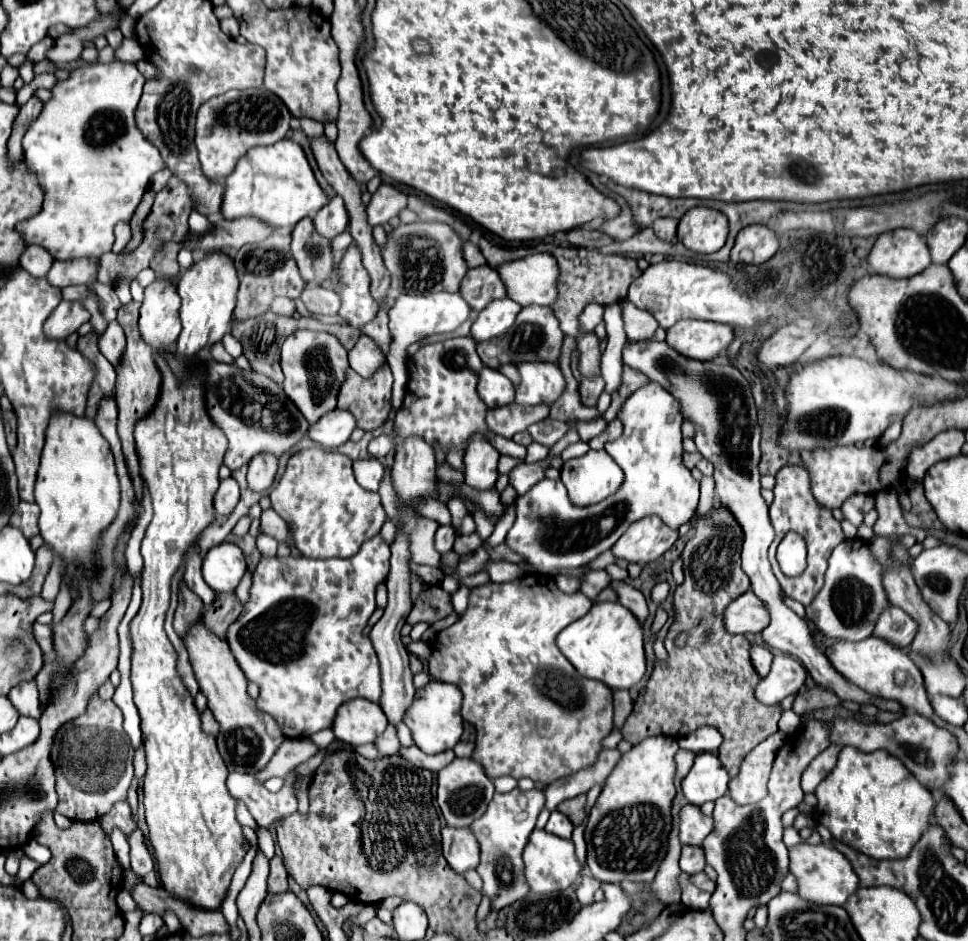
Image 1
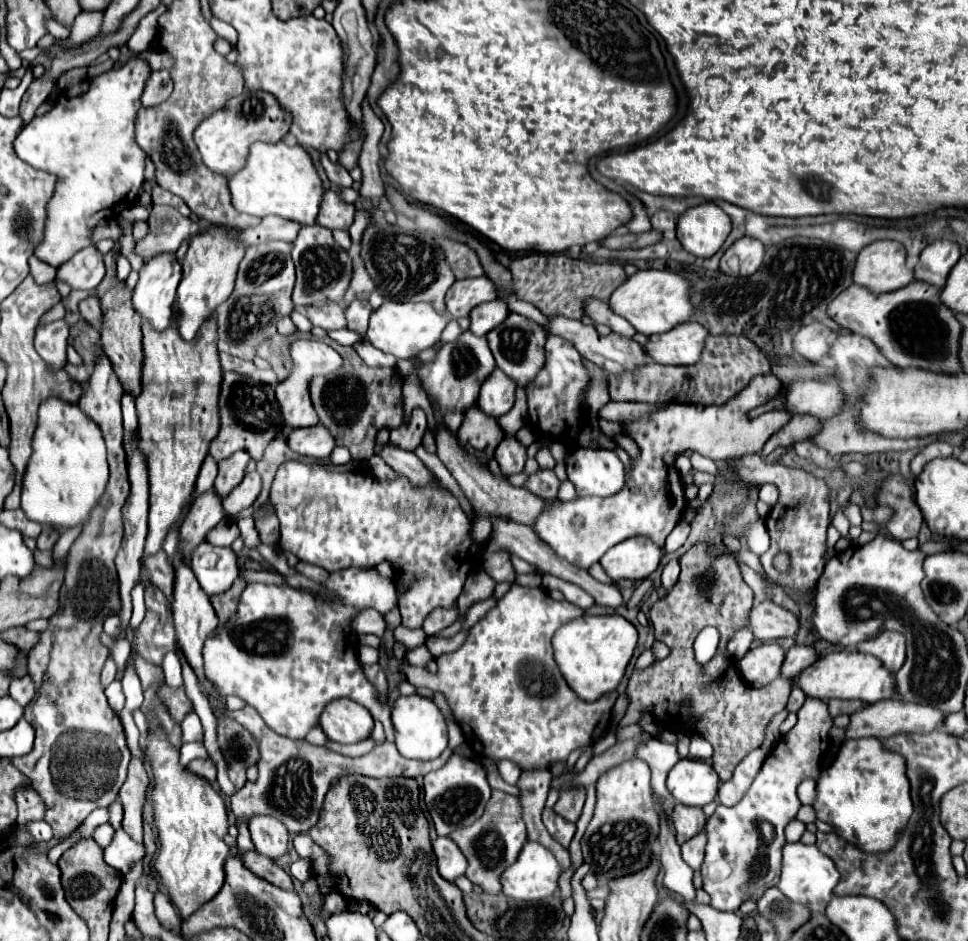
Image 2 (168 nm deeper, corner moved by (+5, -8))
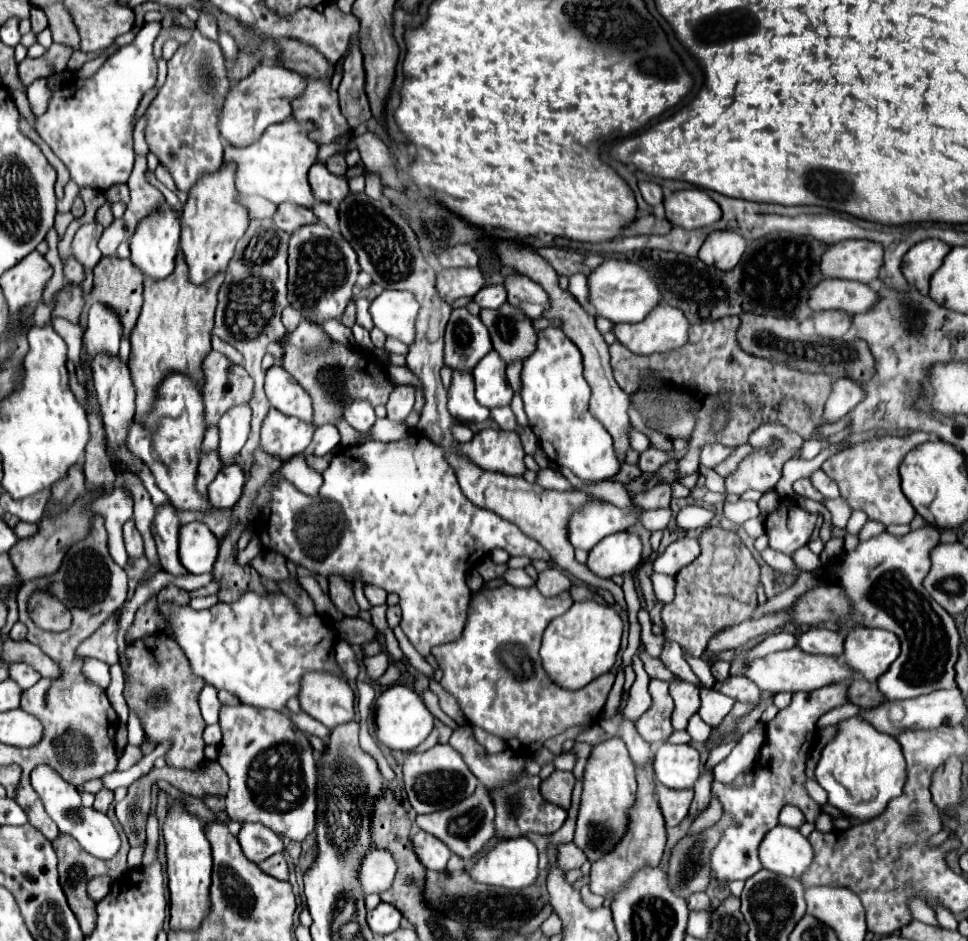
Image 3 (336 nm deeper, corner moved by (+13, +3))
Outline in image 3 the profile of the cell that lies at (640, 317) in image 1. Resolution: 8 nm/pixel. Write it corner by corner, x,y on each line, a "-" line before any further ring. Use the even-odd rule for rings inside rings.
574,274
570,278
570,294
580,302
582,308
586,308
588,312
594,312
594,308
590,306
590,300
588,300
588,280
584,274

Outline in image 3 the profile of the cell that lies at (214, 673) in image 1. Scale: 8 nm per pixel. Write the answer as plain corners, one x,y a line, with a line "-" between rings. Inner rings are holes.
162,506
156,510
156,518
152,524
156,548
158,548
158,558
160,566
164,572
172,576
186,576
186,568
180,562
178,556
178,530
180,522
170,506

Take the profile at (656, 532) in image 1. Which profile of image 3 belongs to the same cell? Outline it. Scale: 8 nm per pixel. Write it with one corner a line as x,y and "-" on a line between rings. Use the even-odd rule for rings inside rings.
620,532
602,538
588,556
586,566
602,578
610,578
614,574
632,572
642,560
642,542
638,534

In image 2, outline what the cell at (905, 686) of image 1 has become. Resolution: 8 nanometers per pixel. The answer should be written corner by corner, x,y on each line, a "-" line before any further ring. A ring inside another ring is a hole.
838,651
818,659
814,665
800,671
800,675
792,681
792,685
800,687
806,697
816,697
822,701
862,699
866,703
876,703
880,699
888,699
896,695
894,675
886,671
886,667
876,657
854,653
854,651

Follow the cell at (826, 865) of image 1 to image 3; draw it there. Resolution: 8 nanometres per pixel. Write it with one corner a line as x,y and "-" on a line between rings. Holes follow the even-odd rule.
778,824
764,836
760,844
762,866
780,876
804,876
812,864
812,858
812,846
808,838
798,832
798,828

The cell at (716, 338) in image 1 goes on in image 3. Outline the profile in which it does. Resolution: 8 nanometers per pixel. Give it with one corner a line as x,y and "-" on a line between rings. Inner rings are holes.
662,302
652,316
638,324
616,324
614,334
618,342
630,348
634,354
656,354
656,352
672,352
682,348
688,342
690,322
680,312
666,302

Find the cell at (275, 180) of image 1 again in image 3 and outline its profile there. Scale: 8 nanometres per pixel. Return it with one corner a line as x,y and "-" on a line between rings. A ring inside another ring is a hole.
294,118
284,120
280,124
272,124
266,128
260,140
248,148
232,148
224,150
224,162
236,164
236,190
242,196
262,196
274,204
294,202
304,208
314,206
314,196
308,184
308,170
316,162
318,144
308,138
312,124
298,124

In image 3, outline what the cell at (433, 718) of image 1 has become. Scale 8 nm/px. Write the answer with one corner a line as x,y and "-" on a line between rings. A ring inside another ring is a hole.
390,686
376,700
376,736
390,750
410,752
422,744
434,728
434,716
424,706
422,698
406,686

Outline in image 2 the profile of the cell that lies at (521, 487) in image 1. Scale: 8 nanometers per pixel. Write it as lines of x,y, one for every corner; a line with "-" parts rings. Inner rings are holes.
540,469
538,473
530,475
526,483
526,489
542,499
554,499
558,495
558,487
560,487
558,477
554,475
554,471
546,471
546,469

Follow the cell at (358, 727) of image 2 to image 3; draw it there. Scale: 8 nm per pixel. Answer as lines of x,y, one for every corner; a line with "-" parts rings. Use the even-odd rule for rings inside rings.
310,672
302,678
298,694
306,714
320,720
326,728
336,728
354,720
354,692
344,682
328,672

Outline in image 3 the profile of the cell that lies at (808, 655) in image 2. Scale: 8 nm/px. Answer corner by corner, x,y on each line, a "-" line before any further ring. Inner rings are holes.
810,628
808,632
798,636
798,648
810,654
830,654
830,656
842,656
842,640
844,636
840,632
832,632
826,628

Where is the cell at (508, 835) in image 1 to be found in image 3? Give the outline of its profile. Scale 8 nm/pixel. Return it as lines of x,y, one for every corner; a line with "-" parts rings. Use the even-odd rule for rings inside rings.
478,786
476,792
472,796
468,796
466,800
462,800
460,804
454,804
452,808
446,808
446,810
440,810
440,812
418,816
416,818
416,824
424,832
440,838
462,860
470,860
496,834
494,816
496,816
496,810
494,810
494,802
492,802
490,790
486,786

